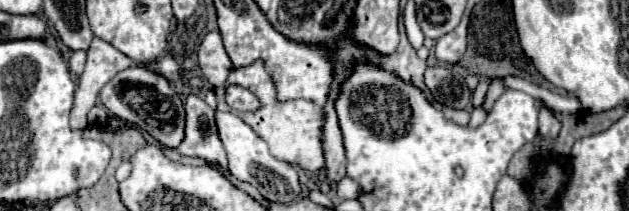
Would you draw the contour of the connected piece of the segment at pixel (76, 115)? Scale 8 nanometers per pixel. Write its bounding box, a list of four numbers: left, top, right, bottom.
[71,38,133,130]

